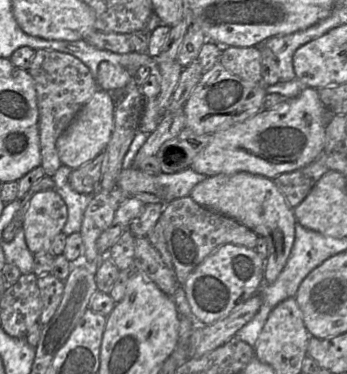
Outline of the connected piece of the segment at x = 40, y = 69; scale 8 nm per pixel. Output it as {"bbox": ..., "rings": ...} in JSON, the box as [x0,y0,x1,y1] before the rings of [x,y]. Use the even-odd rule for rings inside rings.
{"bbox":[27,50,99,177],"rings":[[[36,50],[27,71],[33,78],[37,96],[41,167],[46,176],[53,177],[62,165],[56,150],[57,139],[99,86],[89,68],[80,59],[60,51]]]}

